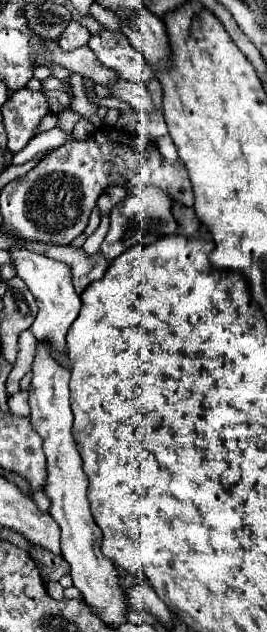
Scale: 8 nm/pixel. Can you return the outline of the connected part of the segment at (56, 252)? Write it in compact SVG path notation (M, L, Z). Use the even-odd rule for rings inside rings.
M23 242L21 244L23 248L31 250L31 252L39 252L47 258L53 258L53 260L59 260L63 264L67 264L71 268L71 274L73 274L73 286L75 286L75 292L77 294L83 294L83 290L95 282L95 280L101 280L109 262L101 256L101 254L93 254L93 256L87 256L83 252L83 248L73 248L73 246L47 246L43 242Z

